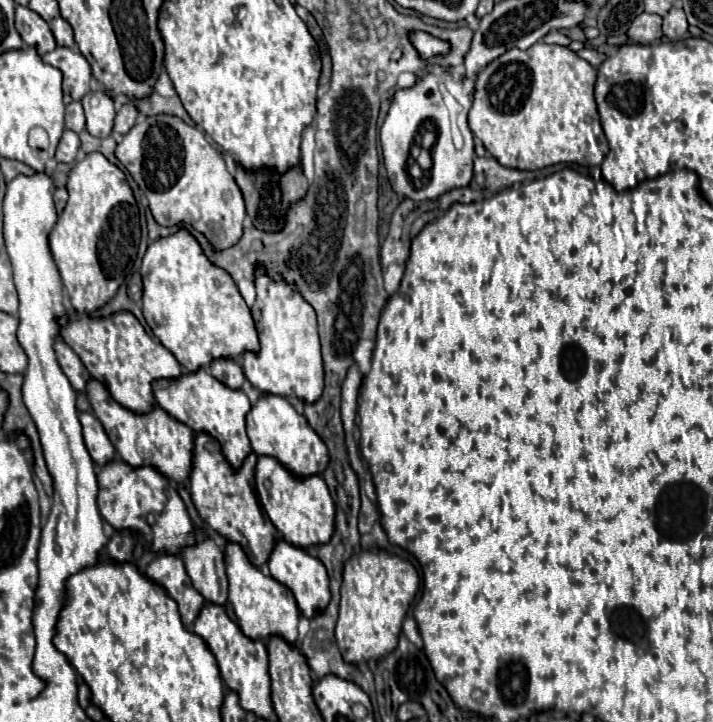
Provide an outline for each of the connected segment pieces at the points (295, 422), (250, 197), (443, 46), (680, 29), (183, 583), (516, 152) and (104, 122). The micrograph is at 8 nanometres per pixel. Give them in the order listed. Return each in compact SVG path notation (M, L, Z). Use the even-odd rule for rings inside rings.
M260 396L260 400L252 406L252 412L248 412L246 430L252 450L258 456L278 460L296 478L320 476L328 468L330 456L324 448L324 442L320 436L316 436L316 432L312 432L312 428L308 428L308 422L294 410L290 400L282 396Z
M236 166L234 180L242 190L242 196L246 200L246 212L248 212L254 228L258 228L262 232L280 232L286 224L288 206L292 206L294 202L300 202L308 190L308 182L306 182L300 166L296 166L292 172L286 172L284 176L274 176L274 174L266 174L266 172L248 174L240 166Z
M416 30L416 32L410 32L408 34L412 46L416 48L418 56L428 60L428 58L436 58L436 56L448 56L452 46L448 40L442 40L442 38L436 38L432 36L430 32L422 32L422 30Z
M674 6L674 8L664 16L662 30L664 30L664 36L670 38L670 40L674 40L674 38L686 34L686 30L688 30L688 22L686 22L684 10L682 10L680 6Z
M158 556L146 568L146 576L166 590L166 594L178 604L182 624L192 628L204 608L204 598L192 588L192 582L184 572L184 562L178 556Z
M546 42L528 50L510 48L480 70L468 126L506 168L538 170L562 162L599 166L608 142L594 99L595 82L596 68L570 48Z
M88 92L82 100L86 114L86 130L92 136L108 138L114 124L114 100L104 92Z

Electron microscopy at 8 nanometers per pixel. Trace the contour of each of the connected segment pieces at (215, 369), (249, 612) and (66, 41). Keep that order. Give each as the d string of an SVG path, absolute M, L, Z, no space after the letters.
M216 360L216 364L212 364L212 368L208 368L208 370L216 380L226 384L228 388L242 390L242 384L246 378L240 372L240 366L236 360Z
M238 544L226 546L226 574L230 582L226 612L238 624L242 634L250 640L268 640L270 636L282 636L290 646L296 644L300 612L292 592L270 576L264 576L262 570L254 568Z
M60 16L54 18L50 22L50 28L52 28L52 34L54 34L58 46L66 46L66 48L76 50L76 42L74 42L74 36L72 36L72 28L70 28L70 24L64 18L60 18Z

